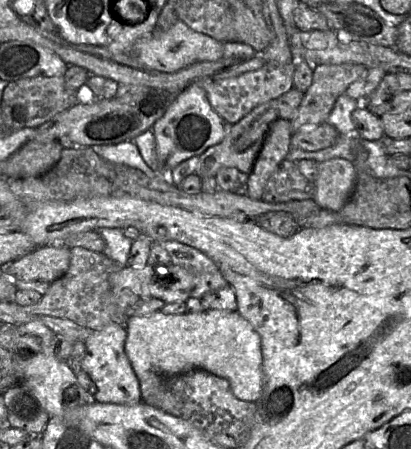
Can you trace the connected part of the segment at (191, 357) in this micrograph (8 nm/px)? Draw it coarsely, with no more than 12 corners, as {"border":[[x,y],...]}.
{"border":[[238,312],[129,318],[143,403],[197,369],[263,392],[261,338]]}

